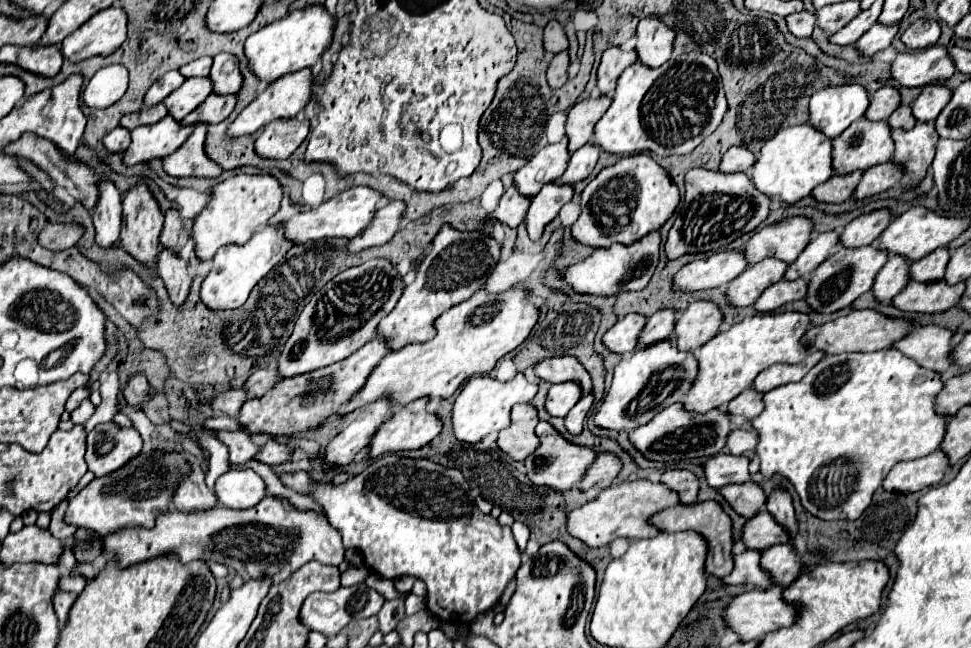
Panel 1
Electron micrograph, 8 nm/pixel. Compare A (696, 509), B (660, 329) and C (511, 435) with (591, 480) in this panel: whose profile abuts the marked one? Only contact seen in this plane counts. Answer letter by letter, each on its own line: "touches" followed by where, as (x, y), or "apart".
A: apart
B: apart
C: apart

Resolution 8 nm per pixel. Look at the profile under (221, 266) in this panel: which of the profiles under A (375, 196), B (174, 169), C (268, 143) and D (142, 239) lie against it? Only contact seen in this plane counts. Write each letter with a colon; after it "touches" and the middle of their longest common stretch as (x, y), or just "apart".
A: touches (286, 234)
B: apart
C: apart
D: apart

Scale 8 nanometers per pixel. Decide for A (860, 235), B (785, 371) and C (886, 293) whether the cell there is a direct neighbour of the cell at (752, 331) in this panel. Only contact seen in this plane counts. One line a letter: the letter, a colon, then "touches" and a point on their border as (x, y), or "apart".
A: apart
B: touches (780, 362)
C: apart

